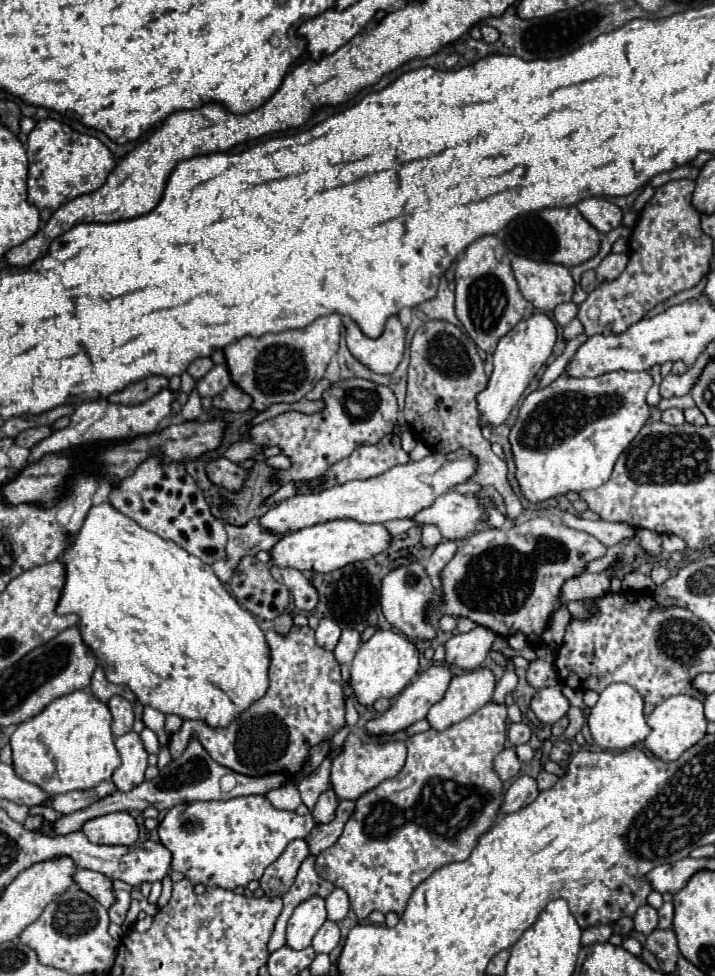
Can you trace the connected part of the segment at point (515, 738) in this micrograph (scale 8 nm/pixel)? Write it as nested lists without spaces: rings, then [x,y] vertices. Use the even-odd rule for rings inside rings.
[[[511,723],[509,731],[507,731],[507,739],[509,739],[509,743],[511,743],[513,747],[517,747],[517,745],[521,745],[521,743],[527,743],[527,741],[531,739],[531,729],[529,729],[529,725],[525,725],[525,723]]]

